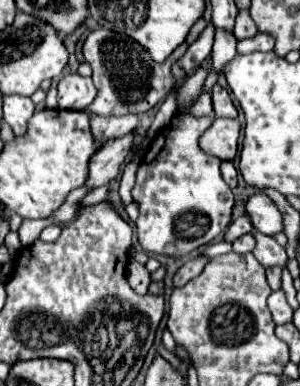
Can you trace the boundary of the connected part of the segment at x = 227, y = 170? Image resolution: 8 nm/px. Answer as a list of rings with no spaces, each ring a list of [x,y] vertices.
[[[223,162],[223,164],[221,164],[221,174],[223,174],[223,180],[225,180],[231,188],[237,186],[237,170],[235,170],[233,162]]]

